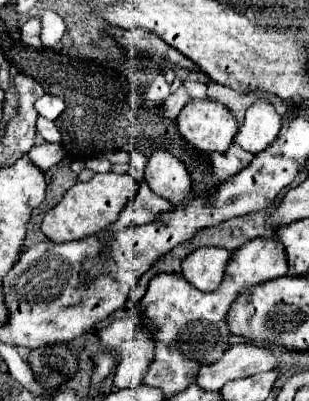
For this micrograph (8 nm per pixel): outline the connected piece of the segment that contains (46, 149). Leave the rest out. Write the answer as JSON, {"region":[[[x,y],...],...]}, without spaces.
{"region":[[[45,142],[45,144],[39,144],[39,146],[33,146],[27,154],[31,158],[31,162],[41,168],[41,170],[47,170],[51,166],[55,166],[57,162],[61,162],[65,158],[65,152],[59,144],[53,144],[53,142]]]}

